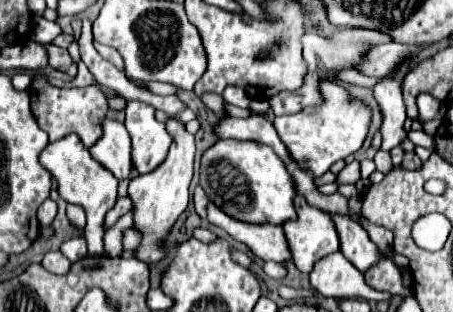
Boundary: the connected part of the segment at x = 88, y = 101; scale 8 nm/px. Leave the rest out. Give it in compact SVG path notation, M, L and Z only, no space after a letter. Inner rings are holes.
M34 75L32 83L28 87L30 93L30 105L32 105L32 113L40 125L40 129L44 129L50 137L50 141L62 139L68 133L78 133L82 143L86 147L90 147L100 135L100 123L106 117L108 111L108 101L106 97L100 93L100 89L96 87L56 87L50 85L46 75Z

